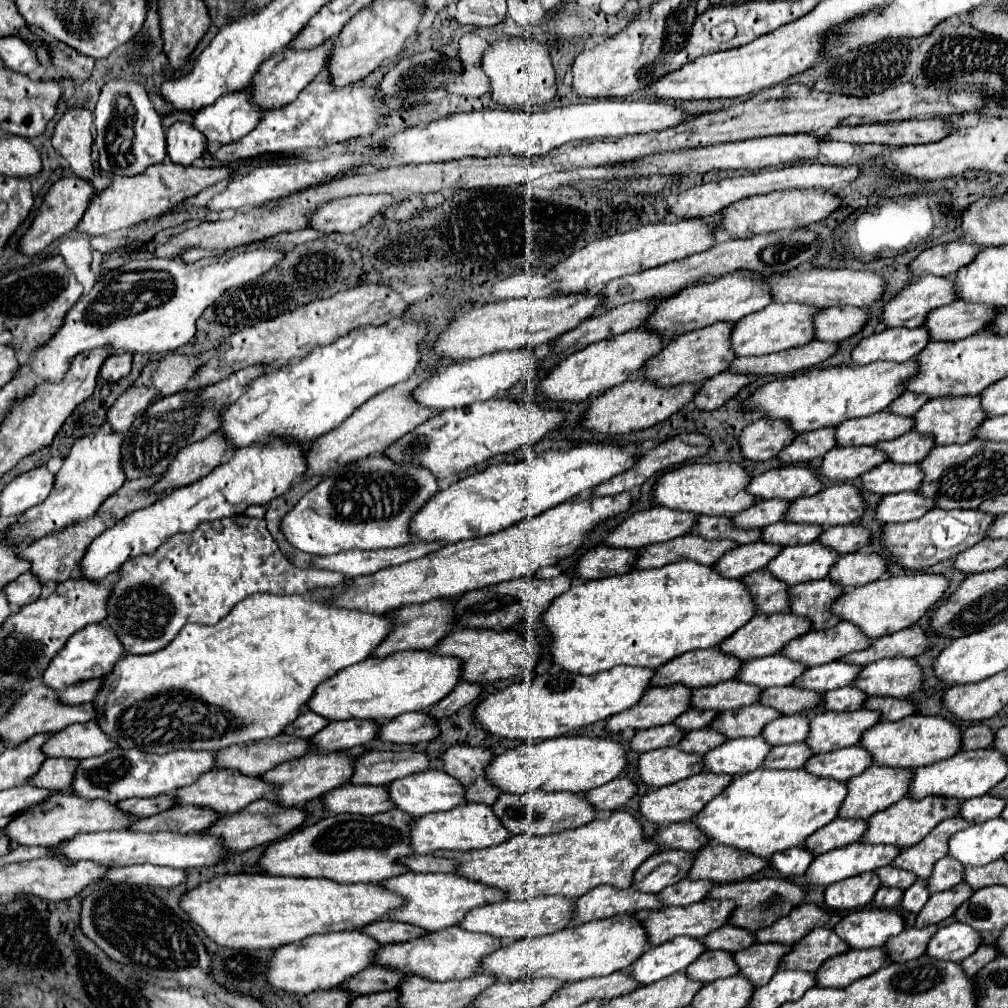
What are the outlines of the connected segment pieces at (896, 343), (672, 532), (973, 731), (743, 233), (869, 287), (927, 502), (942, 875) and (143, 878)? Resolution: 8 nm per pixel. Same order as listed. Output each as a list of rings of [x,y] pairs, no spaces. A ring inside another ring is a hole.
[[[926,326],[918,328],[888,328],[884,332],[864,338],[852,352],[854,364],[870,364],[876,360],[906,362],[930,342]]]
[[[650,508],[628,516],[614,532],[606,536],[606,544],[614,548],[644,548],[646,544],[658,544],[674,540],[688,534],[694,528],[698,514],[670,510],[670,508]]]
[[[974,724],[964,730],[962,748],[964,750],[976,750],[976,748],[988,748],[994,742],[994,730],[990,730],[984,724]]]
[[[780,190],[780,192],[746,198],[724,208],[720,212],[722,220],[718,222],[718,228],[730,232],[732,238],[750,238],[754,234],[778,232],[786,228],[798,230],[798,228],[806,228],[808,224],[828,218],[840,206],[842,206],[842,200],[830,190]]]
[[[812,268],[812,270],[790,270],[786,274],[770,278],[770,288],[774,302],[800,302],[814,304],[818,308],[851,305],[866,308],[878,302],[886,290],[886,282],[880,274],[874,272],[856,272],[856,270],[828,270],[828,268]]]
[[[908,490],[900,494],[888,494],[880,502],[876,514],[880,522],[908,522],[924,516],[936,504],[928,496],[922,496],[918,490]]]
[[[952,856],[938,860],[938,864],[934,864],[934,872],[928,880],[930,892],[934,894],[934,892],[954,888],[956,884],[962,882],[962,872],[964,872],[964,864],[958,864],[958,860],[954,860]]]
[[[136,864],[136,866],[120,866],[112,868],[104,880],[114,884],[136,884],[136,886],[162,886],[174,888],[186,882],[186,870],[174,870],[166,866],[152,866],[152,864]]]

